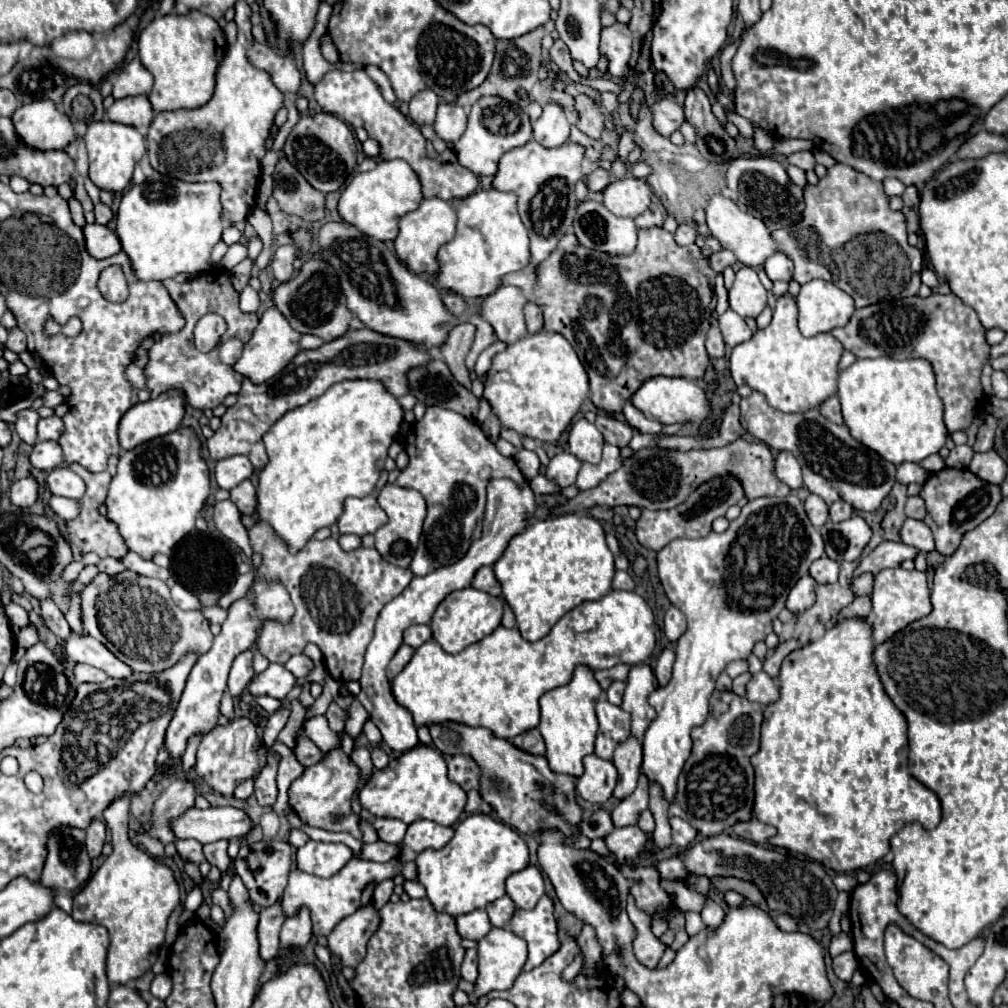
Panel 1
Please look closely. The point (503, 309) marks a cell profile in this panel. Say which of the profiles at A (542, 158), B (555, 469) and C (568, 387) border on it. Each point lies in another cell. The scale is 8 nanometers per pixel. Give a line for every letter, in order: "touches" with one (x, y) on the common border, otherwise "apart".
A: touches (519, 288)
B: apart
C: touches (518, 339)

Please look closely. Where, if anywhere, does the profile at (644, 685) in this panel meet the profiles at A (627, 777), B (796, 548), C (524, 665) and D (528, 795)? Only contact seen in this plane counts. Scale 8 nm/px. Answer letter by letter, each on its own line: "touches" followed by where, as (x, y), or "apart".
A: touches (636, 737)
B: touches (655, 712)
C: touches (640, 663)
D: apart

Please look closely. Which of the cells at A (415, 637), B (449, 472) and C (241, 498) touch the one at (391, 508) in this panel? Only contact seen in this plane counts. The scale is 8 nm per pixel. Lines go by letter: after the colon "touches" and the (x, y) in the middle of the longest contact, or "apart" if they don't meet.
A: apart
B: touches (422, 497)
C: apart

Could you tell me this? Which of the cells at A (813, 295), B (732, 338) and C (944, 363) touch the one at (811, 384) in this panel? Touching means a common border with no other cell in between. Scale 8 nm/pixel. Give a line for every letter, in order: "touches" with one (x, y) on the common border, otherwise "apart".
A: touches (798, 326)
B: touches (743, 341)
C: touches (838, 340)

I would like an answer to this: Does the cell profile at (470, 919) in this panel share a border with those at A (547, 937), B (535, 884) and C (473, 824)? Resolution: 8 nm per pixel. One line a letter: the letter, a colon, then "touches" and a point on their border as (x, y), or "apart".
A: apart
B: apart
C: touches (469, 911)

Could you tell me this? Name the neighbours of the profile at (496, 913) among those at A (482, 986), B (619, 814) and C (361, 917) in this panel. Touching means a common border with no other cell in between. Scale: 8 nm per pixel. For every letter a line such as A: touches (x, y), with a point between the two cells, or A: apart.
A: touches (499, 927)
B: apart
C: apart

